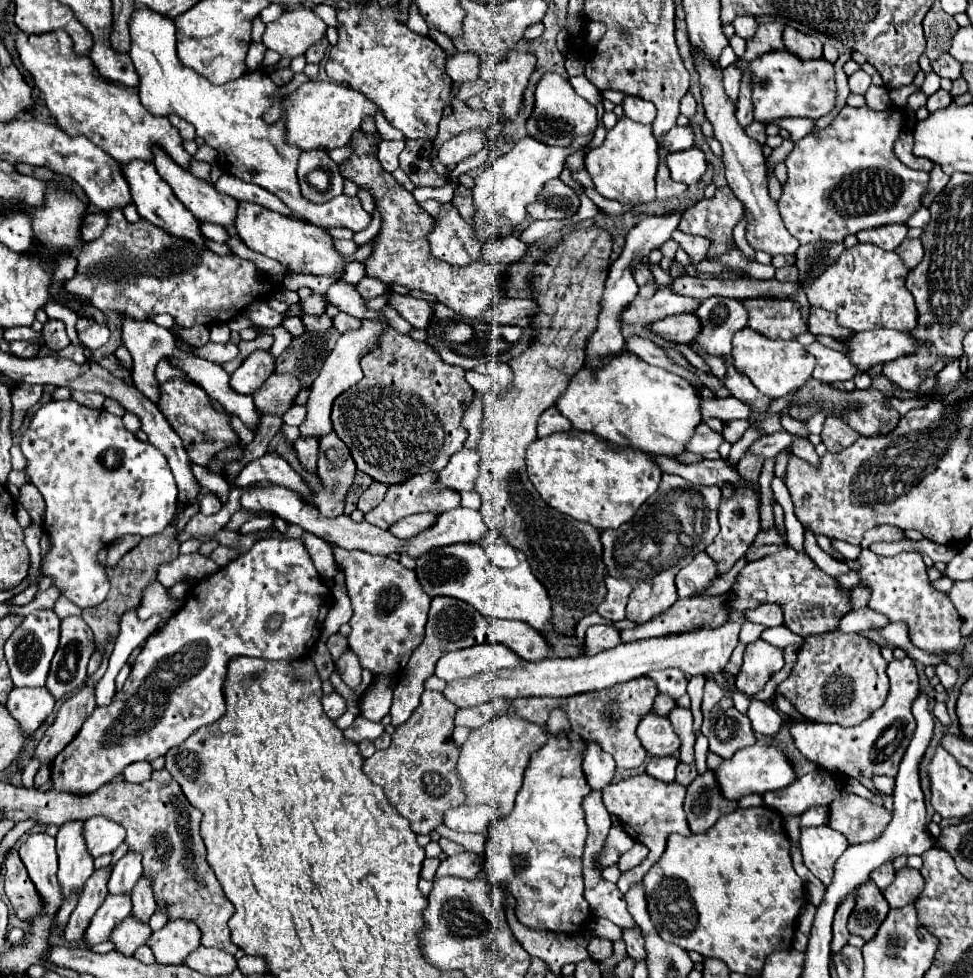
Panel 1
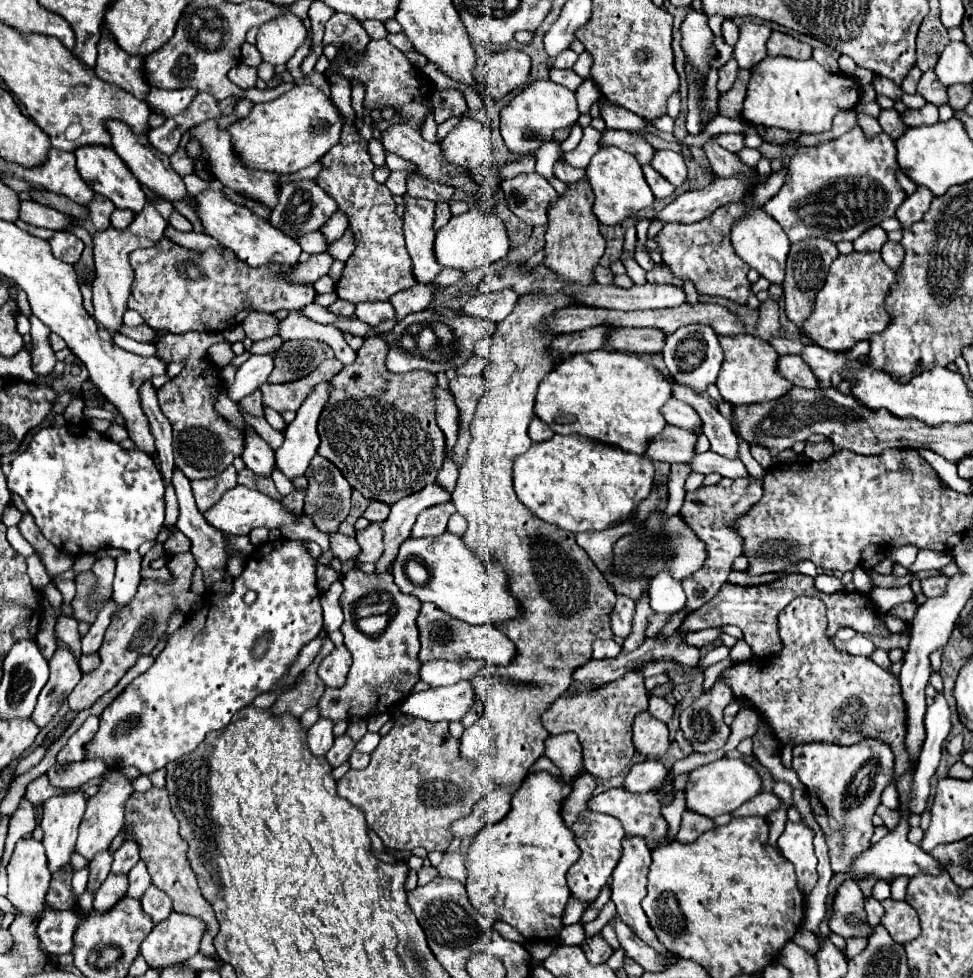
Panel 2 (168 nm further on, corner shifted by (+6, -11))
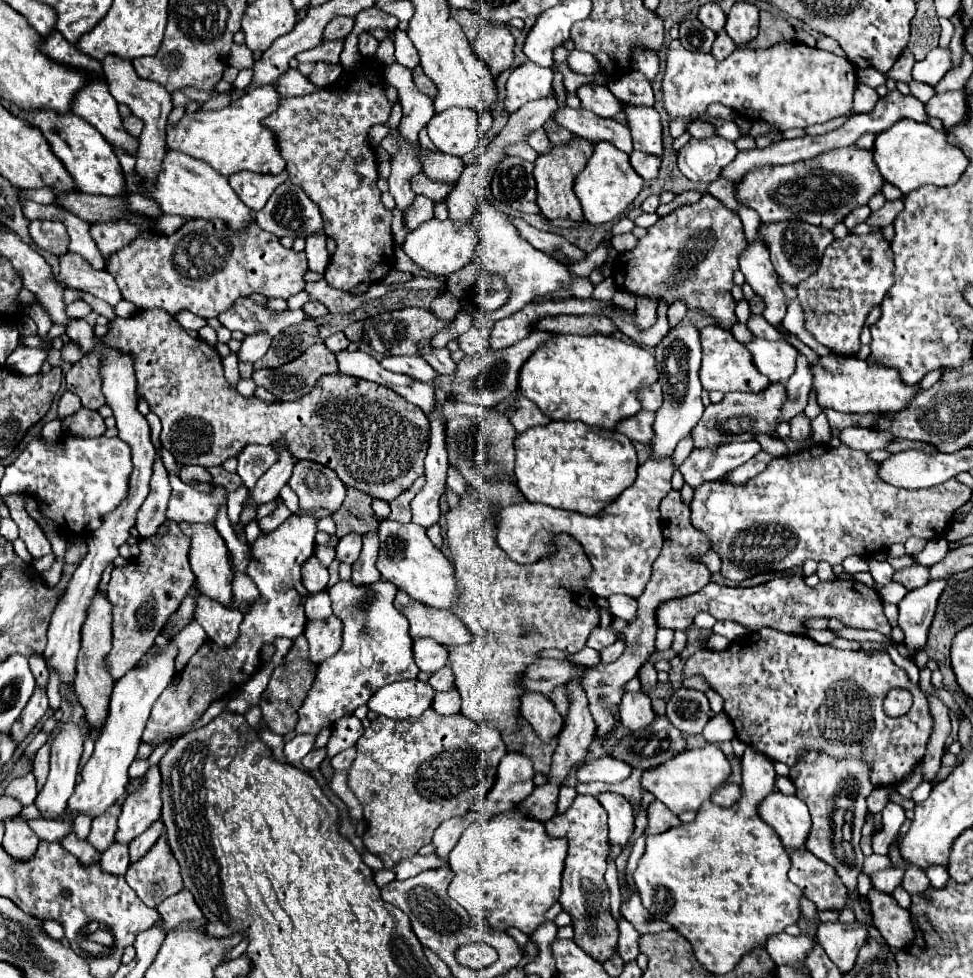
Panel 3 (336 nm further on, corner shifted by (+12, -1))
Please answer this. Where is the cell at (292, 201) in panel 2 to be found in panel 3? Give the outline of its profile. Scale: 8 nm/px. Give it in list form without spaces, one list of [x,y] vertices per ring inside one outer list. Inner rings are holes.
[[[290,180],[274,190],[266,206],[254,214],[254,220],[262,230],[268,230],[278,238],[306,238],[322,228],[318,204],[314,204],[306,192],[300,186],[294,186]]]

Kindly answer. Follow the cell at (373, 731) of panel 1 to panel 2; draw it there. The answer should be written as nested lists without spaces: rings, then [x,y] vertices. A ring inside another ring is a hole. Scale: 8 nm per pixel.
[[[344,734],[344,736],[338,736],[338,738],[334,740],[334,746],[326,752],[324,758],[328,760],[328,764],[332,764],[332,768],[336,768],[336,766],[348,762],[352,750],[354,750],[354,742],[350,740],[350,736]]]

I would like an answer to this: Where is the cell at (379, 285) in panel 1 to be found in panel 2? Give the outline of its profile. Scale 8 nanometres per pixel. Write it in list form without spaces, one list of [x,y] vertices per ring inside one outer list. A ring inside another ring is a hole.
[[[336,300],[332,306],[328,306],[328,310],[330,310],[332,314],[352,316],[352,312],[354,312],[354,304],[352,304],[352,302],[344,302],[344,300]]]

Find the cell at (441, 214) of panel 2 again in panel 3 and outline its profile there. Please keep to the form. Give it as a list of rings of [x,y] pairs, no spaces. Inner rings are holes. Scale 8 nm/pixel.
[[[416,196],[416,200],[414,200],[414,204],[406,210],[406,228],[408,230],[414,230],[414,228],[418,228],[420,224],[424,224],[424,222],[428,222],[428,220],[432,220],[434,218],[434,202],[430,202],[426,196]]]

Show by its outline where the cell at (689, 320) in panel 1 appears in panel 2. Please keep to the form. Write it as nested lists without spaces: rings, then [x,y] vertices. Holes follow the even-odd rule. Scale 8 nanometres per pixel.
[[[620,328],[620,332],[610,332],[606,336],[606,346],[620,352],[632,352],[632,354],[656,354],[660,348],[664,348],[666,336],[660,336],[656,328]]]

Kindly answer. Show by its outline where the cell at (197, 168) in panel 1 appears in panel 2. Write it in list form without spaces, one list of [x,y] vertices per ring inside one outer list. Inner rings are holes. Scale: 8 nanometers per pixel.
[[[178,146],[178,150],[170,156],[170,164],[172,164],[172,168],[174,168],[180,176],[188,176],[188,174],[192,174],[192,170],[194,170],[192,158],[188,156],[186,148],[180,148],[180,146]]]

